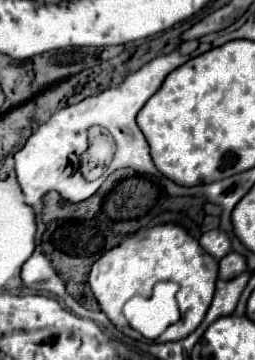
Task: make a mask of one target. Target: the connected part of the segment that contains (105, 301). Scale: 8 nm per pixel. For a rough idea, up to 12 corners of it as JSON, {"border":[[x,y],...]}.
{"border":[[179,225],[125,237],[89,271],[109,321],[133,295],[175,281],[181,319],[157,343],[179,341],[203,321],[217,261]]}

